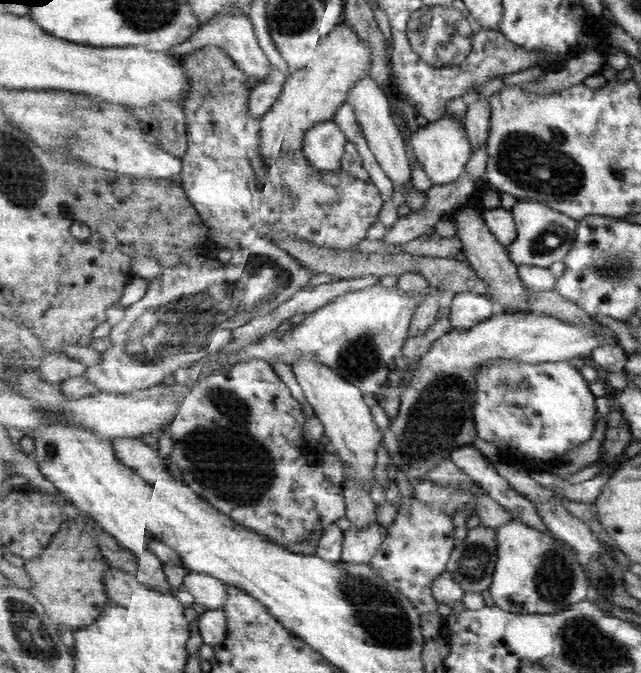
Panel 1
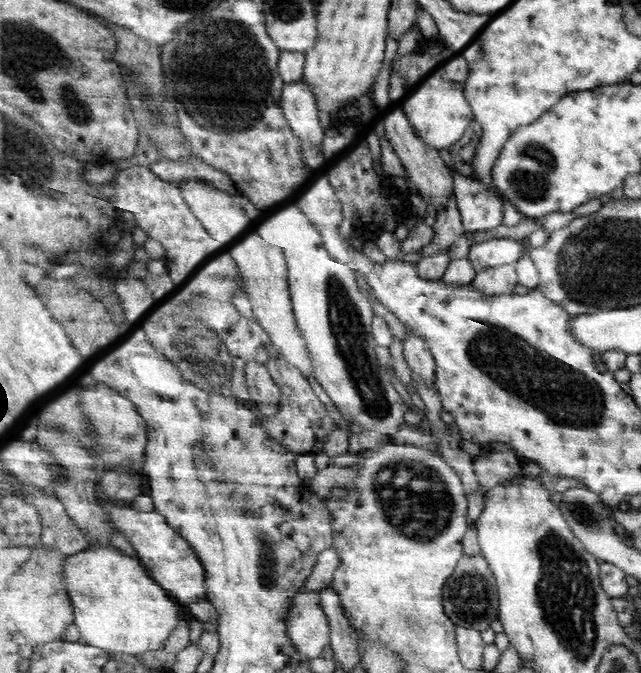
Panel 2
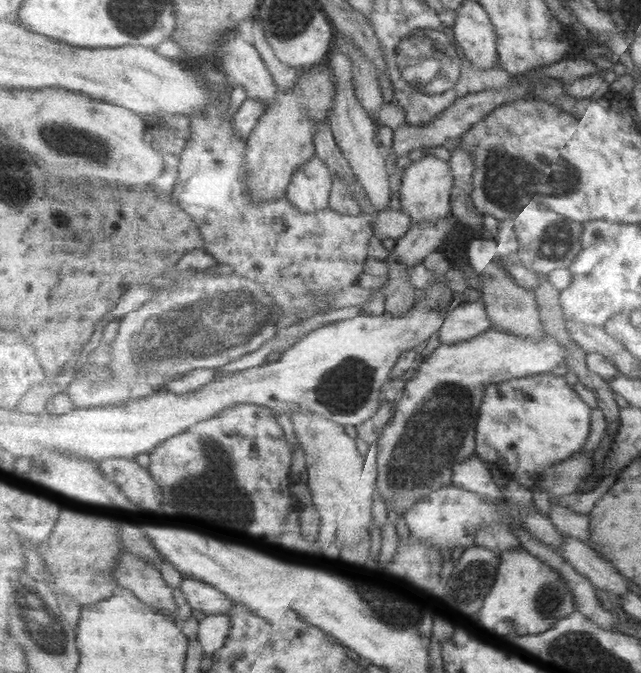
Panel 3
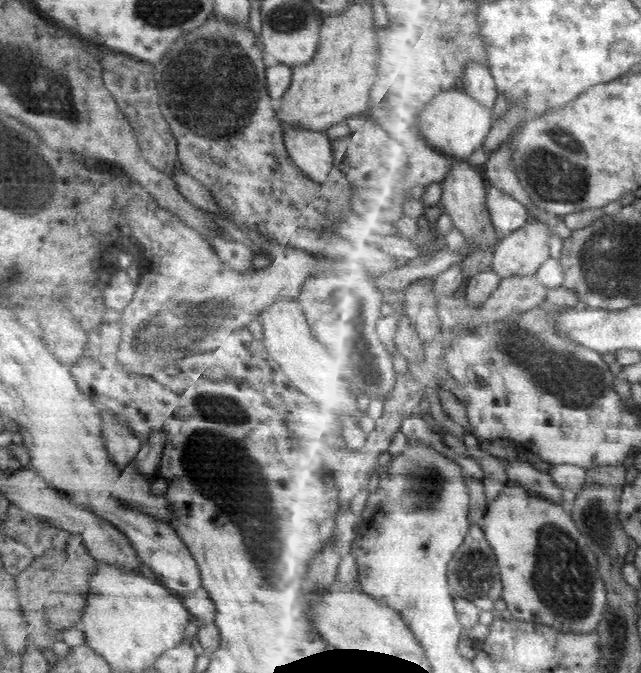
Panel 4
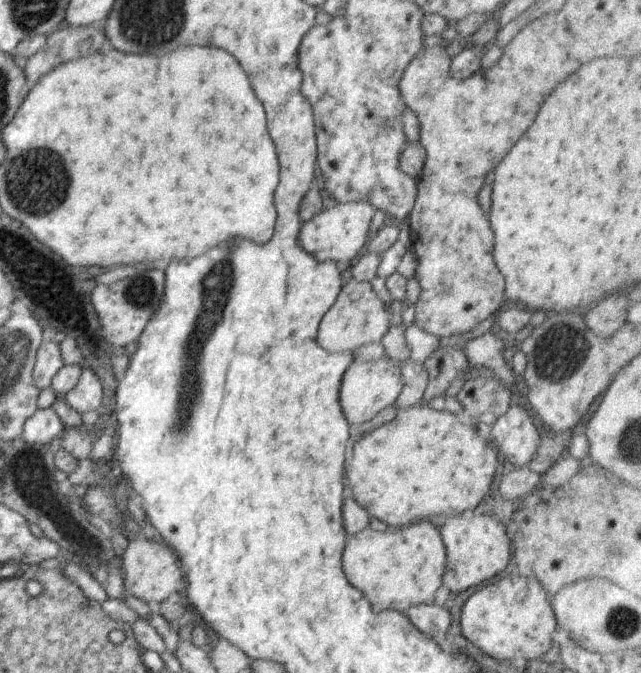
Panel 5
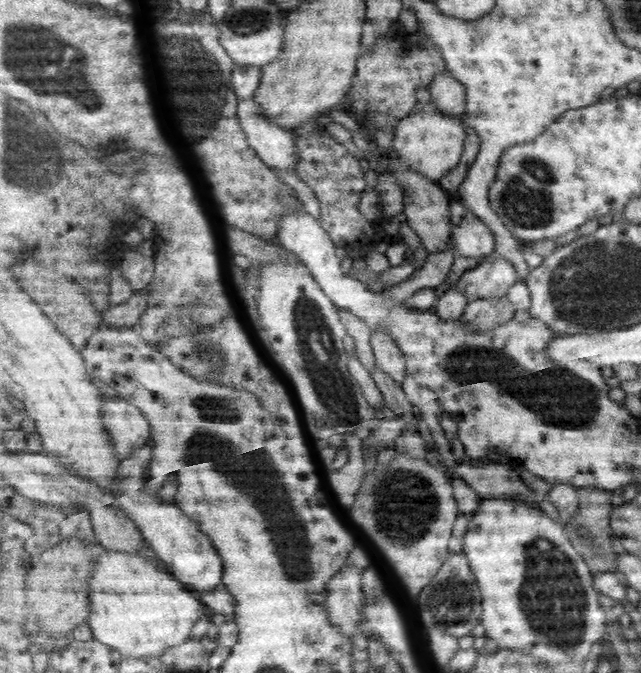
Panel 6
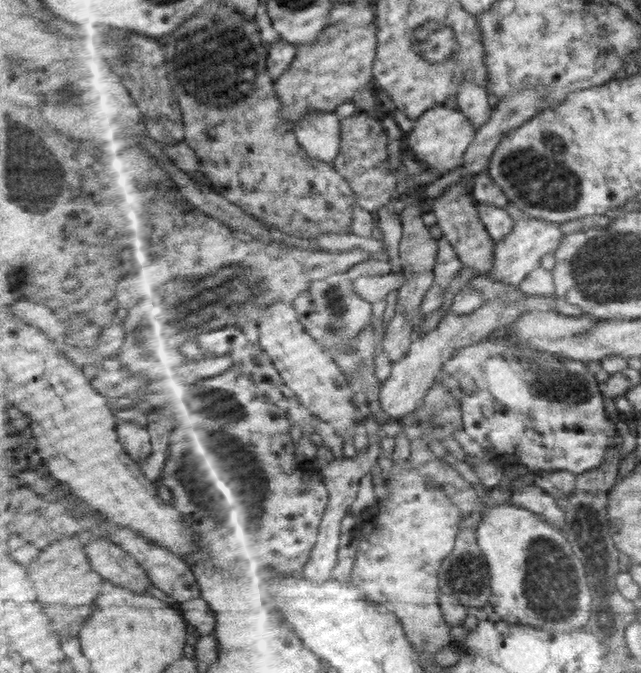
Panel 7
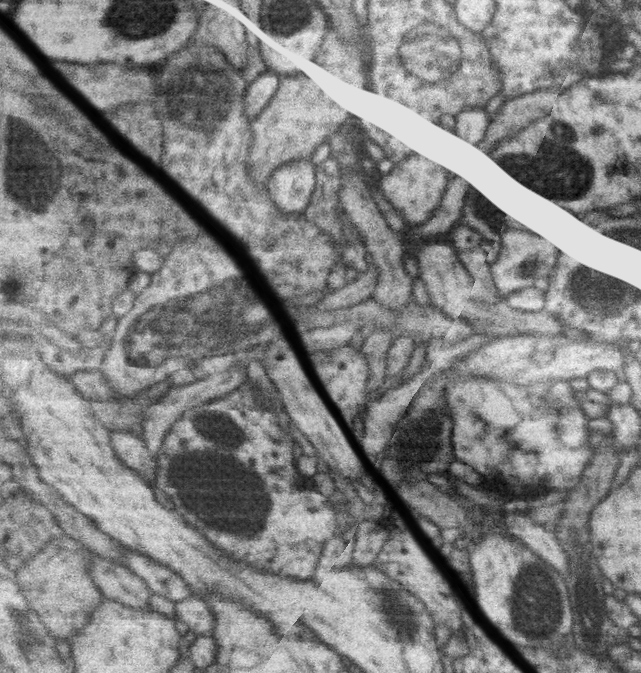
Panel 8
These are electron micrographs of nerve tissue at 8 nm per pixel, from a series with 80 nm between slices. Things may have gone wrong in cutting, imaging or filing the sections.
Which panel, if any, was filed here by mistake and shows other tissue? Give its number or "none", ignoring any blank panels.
5

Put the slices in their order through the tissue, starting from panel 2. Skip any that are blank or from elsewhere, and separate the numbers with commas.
2, 6, 4, 7, 8, 1, 3

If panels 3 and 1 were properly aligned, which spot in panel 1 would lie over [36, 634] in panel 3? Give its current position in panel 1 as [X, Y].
[32, 652]

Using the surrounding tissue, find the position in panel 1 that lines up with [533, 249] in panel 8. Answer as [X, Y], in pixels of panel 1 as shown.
[546, 227]

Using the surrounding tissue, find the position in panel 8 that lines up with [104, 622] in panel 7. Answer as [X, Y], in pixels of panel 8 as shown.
[95, 629]

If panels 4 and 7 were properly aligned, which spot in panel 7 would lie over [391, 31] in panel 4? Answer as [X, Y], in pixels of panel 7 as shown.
[393, 5]

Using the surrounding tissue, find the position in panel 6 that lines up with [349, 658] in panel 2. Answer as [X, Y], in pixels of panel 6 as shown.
[384, 641]

